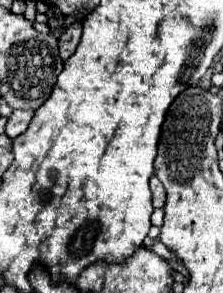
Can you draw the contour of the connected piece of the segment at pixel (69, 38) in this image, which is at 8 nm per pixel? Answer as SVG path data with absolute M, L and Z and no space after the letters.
M72 22L60 36L58 40L58 46L60 46L60 58L62 60L68 60L68 56L76 50L78 42L80 42L80 36L82 36L82 22Z

